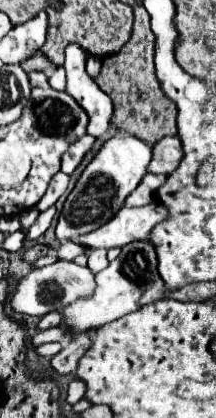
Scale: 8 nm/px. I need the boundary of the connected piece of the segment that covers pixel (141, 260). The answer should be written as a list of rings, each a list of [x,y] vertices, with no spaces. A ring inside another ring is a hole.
[[[139,241],[139,243],[127,243],[127,247],[121,249],[119,257],[109,263],[107,269],[99,271],[95,275],[97,279],[97,289],[91,297],[79,299],[65,307],[63,313],[63,325],[67,325],[73,333],[83,333],[87,329],[97,329],[103,327],[105,323],[111,323],[147,303],[153,303],[167,295],[163,279],[159,277],[157,271],[157,257],[155,257],[155,247],[151,247],[149,241]]]

